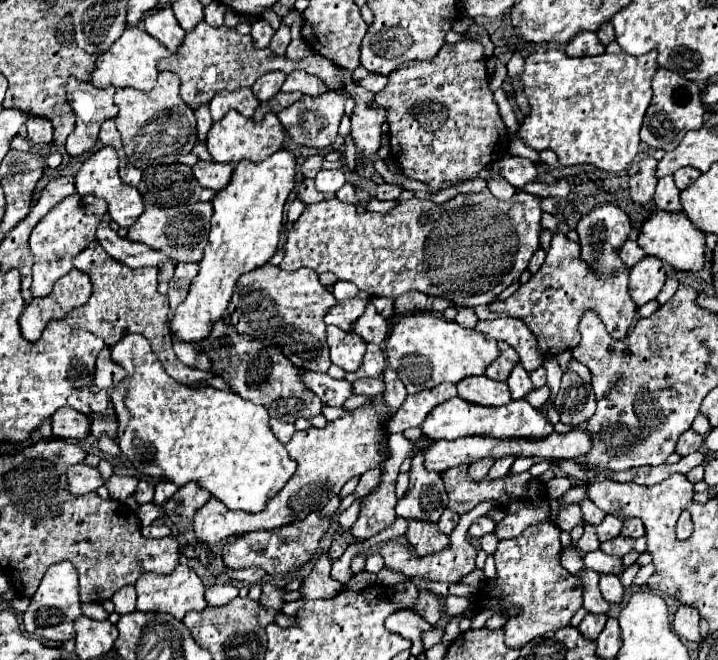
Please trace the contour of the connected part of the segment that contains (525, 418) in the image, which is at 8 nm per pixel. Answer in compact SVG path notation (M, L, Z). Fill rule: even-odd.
M451 398L449 402L443 402L435 406L425 422L421 424L421 432L429 440L457 440L463 436L491 436L491 438L545 438L553 434L553 424L545 418L545 414L537 408L533 408L527 400L513 400L511 404L503 408L483 408L475 404L467 404L465 400Z

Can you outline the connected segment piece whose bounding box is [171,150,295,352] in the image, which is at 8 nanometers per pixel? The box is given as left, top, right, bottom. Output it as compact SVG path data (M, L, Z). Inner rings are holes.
M279 150L263 162L239 162L237 164L233 178L231 178L231 184L223 192L217 192L215 198L211 200L215 214L211 218L211 232L207 238L205 256L199 262L199 274L193 278L187 298L175 310L175 316L171 320L171 334L173 336L177 336L183 342L193 344L197 348L197 352L201 352L199 344L211 334L213 324L217 320L225 318L227 306L231 302L231 296L233 296L233 290L237 286L239 276L245 272L251 272L255 268L261 268L277 252L281 226L283 226L283 208L285 208L287 196L293 190L293 186L295 186L295 158L287 150Z

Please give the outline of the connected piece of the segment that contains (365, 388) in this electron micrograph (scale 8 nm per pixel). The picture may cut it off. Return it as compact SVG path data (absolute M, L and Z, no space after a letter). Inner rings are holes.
M361 378L361 380L355 380L351 390L355 394L363 394L363 396L377 396L385 390L385 382L381 378Z

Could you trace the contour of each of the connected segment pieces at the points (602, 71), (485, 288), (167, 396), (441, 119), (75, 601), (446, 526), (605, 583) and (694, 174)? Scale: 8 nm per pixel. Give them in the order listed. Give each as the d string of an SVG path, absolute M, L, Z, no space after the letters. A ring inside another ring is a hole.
M539 48L525 60L525 72L521 76L521 82L531 102L531 116L523 118L523 124L515 136L523 138L527 146L535 148L537 152L547 148L553 150L559 156L559 162L565 166L593 164L599 170L619 174L629 168L629 164L639 152L639 130L653 96L651 78L657 68L659 64L655 50L643 56L627 56L625 52L621 52L621 54L569 58L561 50Z
M489 190L457 194L443 204L411 198L407 202L399 202L387 214L357 214L353 204L325 200L309 204L293 224L285 244L285 258L279 268L287 272L299 268L311 268L317 274L333 272L339 280L353 282L369 296L397 298L409 290L419 290L429 296L451 300L457 306L489 304L527 270L531 256L539 248L539 236L543 230L541 214L541 198L521 190L517 190L511 200L497 200ZM423 216L427 216L427 222L421 222Z
M127 334L123 336L123 340L113 348L111 352L113 360L123 366L127 370L127 380L123 380L123 384L119 384L117 388L111 390L111 402L115 406L115 414L117 414L117 422L119 422L119 448L121 452L133 462L133 466L143 474L143 476L153 476L153 478L159 478L159 480L169 480L173 482L175 486L185 486L189 482L197 482L203 490L209 490L211 496L215 496L217 500L221 500L229 510L243 510L243 512L251 512L251 514L257 514L265 508L267 500L271 500L287 482L289 478L295 474L295 468L297 464L289 458L285 446L275 438L271 426L269 426L269 414L263 406L257 406L257 404L249 404L247 400L243 400L241 396L233 394L233 392L221 392L221 390L215 390L211 386L207 388L189 388L189 386L183 386L175 380L171 380L171 376L167 376L163 364L157 360L157 356L153 354L149 342L143 338L143 336L137 336L137 334Z
M473 40L445 44L431 60L399 66L371 104L387 110L393 160L407 178L429 184L431 196L443 184L477 178L509 146L509 132L489 90L483 46Z
M57 562L45 572L45 578L43 578L39 590L35 592L27 612L23 614L25 632L29 636L45 638L51 642L67 642L67 640L75 638L73 622L79 616L81 616L81 600L79 600L77 570L71 562Z
M445 510L443 516L441 516L441 520L437 522L437 526L439 526L439 530L441 530L443 534L449 536L449 534L453 532L453 528L457 526L457 522L459 522L459 514L453 512L453 510Z
M601 574L601 580L599 580L599 588L601 588L601 594L603 598L609 602L609 604L621 604L623 602L623 596L627 594L619 576L615 574Z
M681 168L679 172L675 172L675 186L679 190L685 190L689 188L689 184L693 184L697 178L699 178L699 172L695 168Z

